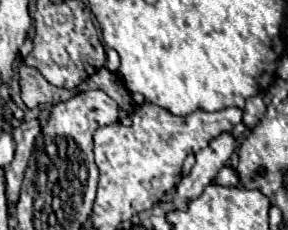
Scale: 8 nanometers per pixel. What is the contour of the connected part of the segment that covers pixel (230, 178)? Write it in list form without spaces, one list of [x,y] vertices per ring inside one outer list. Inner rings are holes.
[[[224,167],[218,175],[216,175],[216,185],[224,185],[224,187],[234,187],[238,185],[238,175],[232,167]]]

